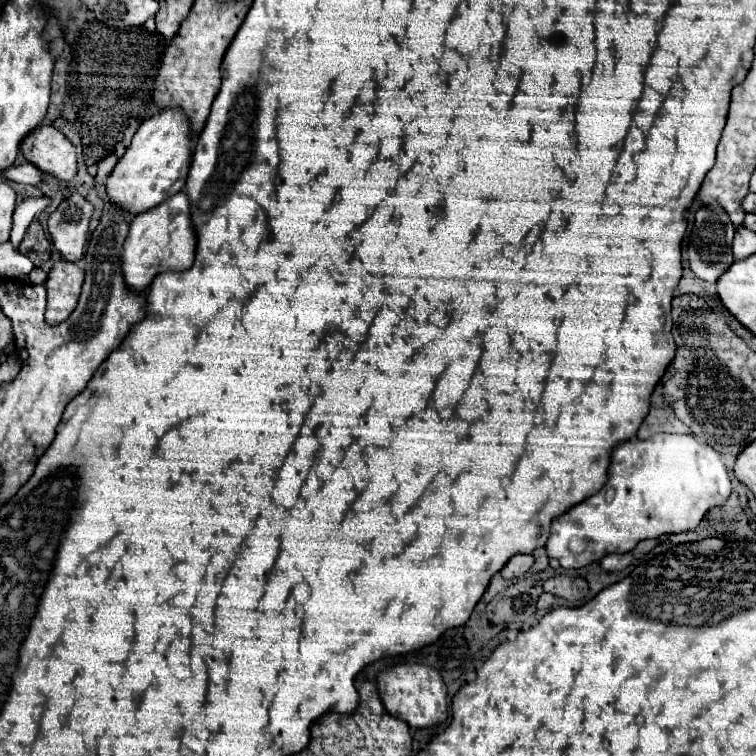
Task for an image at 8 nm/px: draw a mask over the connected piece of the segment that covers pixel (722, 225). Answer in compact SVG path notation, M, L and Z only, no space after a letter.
M710 204L710 206L702 206L696 212L696 222L694 222L694 230L692 230L692 242L688 244L688 258L690 258L690 268L692 272L706 280L706 282L716 282L718 276L722 276L734 262L732 256L732 238L734 238L734 224L730 222L728 214L724 212L724 208L716 208L718 204Z

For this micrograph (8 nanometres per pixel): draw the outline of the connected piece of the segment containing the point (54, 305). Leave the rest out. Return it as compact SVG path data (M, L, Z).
M66 260L54 262L46 280L46 292L48 292L46 322L50 326L64 322L72 314L72 310L78 304L82 282L84 282L84 270L80 268L80 264Z

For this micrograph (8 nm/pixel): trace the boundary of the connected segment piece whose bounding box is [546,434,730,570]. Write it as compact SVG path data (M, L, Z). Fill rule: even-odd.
M654 434L648 440L634 438L614 448L612 464L608 470L608 484L598 494L580 502L578 506L568 510L568 514L552 522L546 554L548 558L556 558L566 570L582 568L592 562L600 562L610 552L618 552L618 554L630 552L640 540L692 530L700 524L700 520L710 508L724 504L728 496L730 496L730 478L726 466L722 464L718 452L714 452L710 446L702 446L694 436ZM572 538L582 538L588 542L582 554L570 552L568 544Z

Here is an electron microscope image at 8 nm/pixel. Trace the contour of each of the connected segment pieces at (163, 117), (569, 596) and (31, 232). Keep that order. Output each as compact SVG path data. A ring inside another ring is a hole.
M180 108L164 110L144 120L124 156L110 172L110 178L106 178L108 200L116 204L116 208L124 208L128 214L136 216L148 212L148 208L156 208L170 196L178 194L186 184L192 146L194 140L190 138L190 124Z
M560 574L560 576L554 576L544 582L544 592L550 592L558 598L576 602L588 594L588 582L584 578L572 578L572 576Z
M34 220L28 226L28 232L26 232L24 240L20 242L18 250L24 256L28 256L34 262L34 266L40 266L42 262L46 262L50 258L50 242L46 240L46 234L44 234L38 220Z

